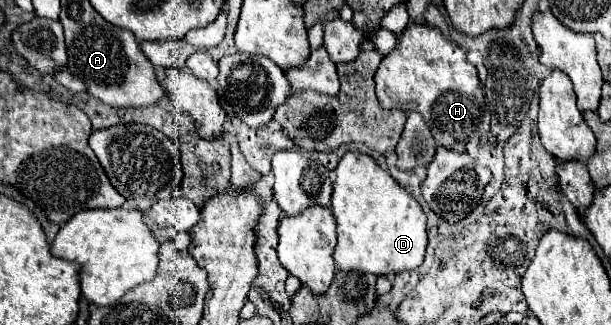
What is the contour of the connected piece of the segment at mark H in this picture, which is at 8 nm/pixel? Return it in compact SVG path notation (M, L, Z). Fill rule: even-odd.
M410 23L410 27L398 35L396 47L382 59L374 81L382 107L418 111L442 147L462 151L470 137L490 131L490 111L476 67L466 61L464 49L448 41L434 25Z

